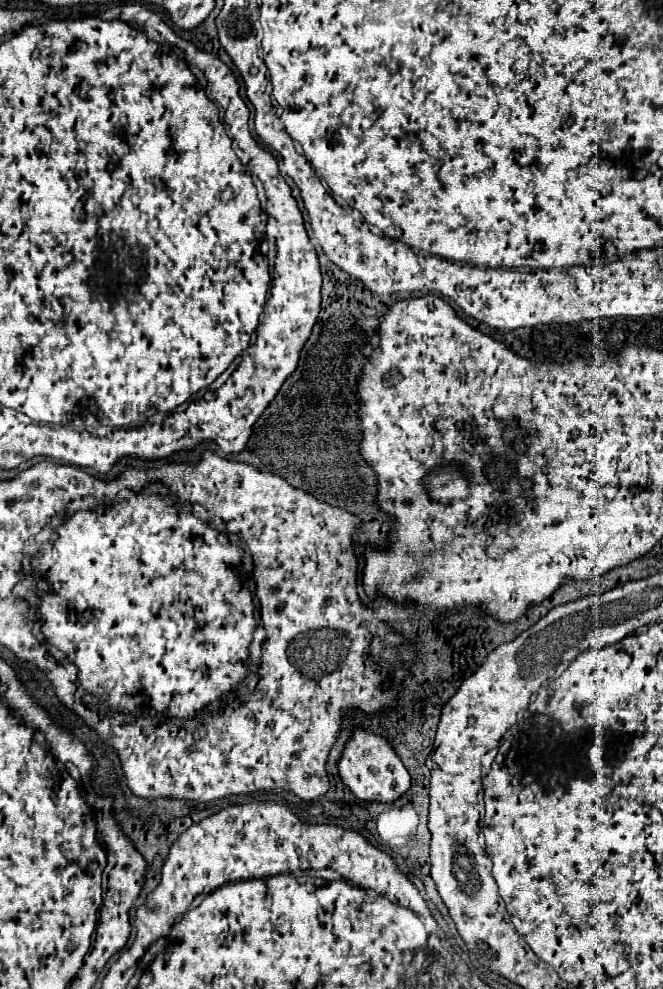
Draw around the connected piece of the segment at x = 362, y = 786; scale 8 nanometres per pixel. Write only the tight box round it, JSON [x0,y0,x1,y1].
[339,728,411,802]

